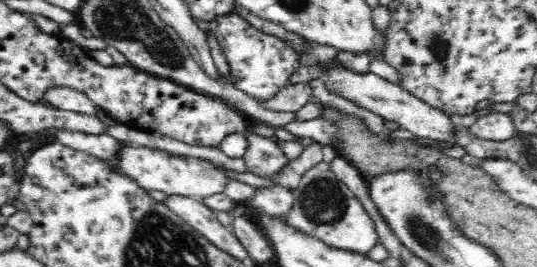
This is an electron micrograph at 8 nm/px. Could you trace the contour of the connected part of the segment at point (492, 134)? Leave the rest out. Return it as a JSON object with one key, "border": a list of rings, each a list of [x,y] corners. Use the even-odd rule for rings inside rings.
{"border":[[[491,112],[478,117],[469,129],[473,135],[489,141],[505,141],[515,133],[512,117],[505,112]]]}

